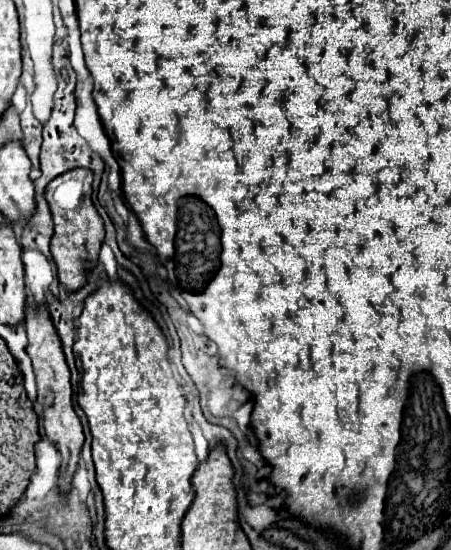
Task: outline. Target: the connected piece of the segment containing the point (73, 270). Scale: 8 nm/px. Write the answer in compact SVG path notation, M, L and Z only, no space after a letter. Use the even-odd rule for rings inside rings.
M78 167L78 169L70 169L70 171L54 177L46 189L46 201L50 203L50 211L52 211L52 219L54 219L54 235L50 241L50 251L52 251L56 269L58 269L58 279L60 279L60 285L64 291L76 291L86 283L86 271L92 267L94 261L98 261L100 245L104 241L102 217L98 215L98 211L92 203L92 171ZM70 179L84 183L84 195L74 209L62 209L62 207L54 205L52 195L58 185L62 185L64 181L70 181Z

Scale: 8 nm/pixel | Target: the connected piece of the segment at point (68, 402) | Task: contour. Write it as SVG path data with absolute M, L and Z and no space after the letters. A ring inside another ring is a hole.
M26 305L26 335L28 335L28 355L34 365L36 387L38 387L38 401L44 405L44 431L46 435L58 445L62 453L60 465L60 489L68 491L76 465L80 461L80 449L84 445L84 433L80 419L72 405L72 387L70 387L70 369L64 359L62 341L54 329L46 305Z

